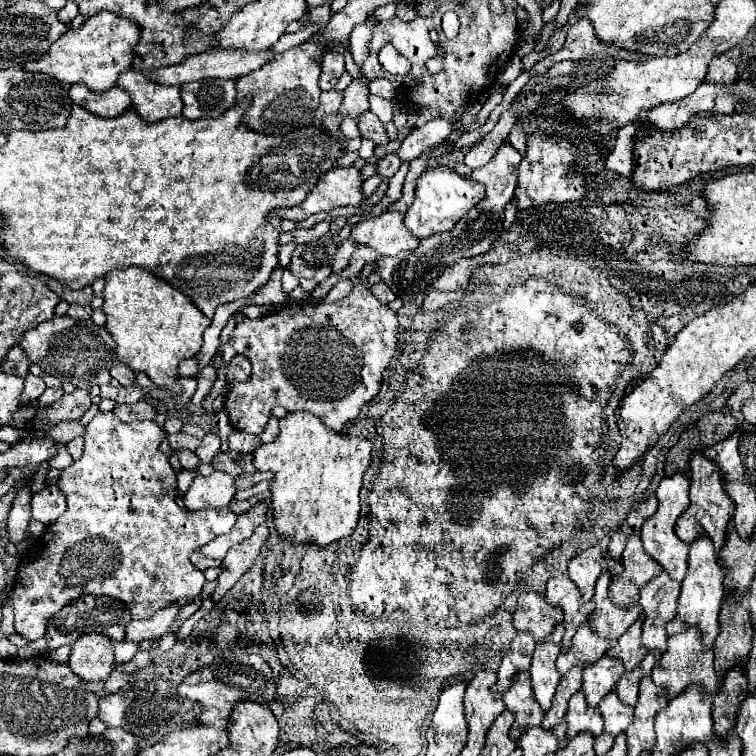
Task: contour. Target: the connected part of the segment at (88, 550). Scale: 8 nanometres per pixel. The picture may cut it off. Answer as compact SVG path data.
M97 413L91 419L91 423L87 425L87 433L85 433L85 451L83 451L83 457L79 461L75 461L71 467L61 469L59 479L57 479L57 487L59 487L59 491L67 499L67 511L57 521L53 521L51 525L47 525L47 531L39 539L35 539L27 547L27 551L21 555L19 569L17 569L17 579L15 579L13 595L11 595L11 605L13 605L13 613L15 613L13 627L15 627L15 633L17 635L21 635L21 637L25 637L29 641L35 641L35 639L43 637L45 635L45 623L53 617L53 613L57 613L59 609L63 609L65 605L69 605L69 601L73 601L73 597L77 597L81 593L115 597L115 599L123 601L129 607L133 619L147 619L157 609L163 609L163 607L175 603L177 599L193 599L193 597L197 597L201 593L201 587L205 585L205 577L203 577L203 571L199 571L191 563L189 557L191 557L191 553L195 549L199 549L201 545L209 543L213 537L223 535L223 533L229 533L233 529L235 521L237 521L237 515L231 509L203 509L203 511L189 513L189 511L185 511L183 507L177 505L177 501L175 501L175 497L177 497L177 475L175 475L173 467L169 465L169 457L159 451L159 445L163 441L163 437L165 437L165 431L155 421L121 423L121 421L117 421L117 417L113 417L113 413Z

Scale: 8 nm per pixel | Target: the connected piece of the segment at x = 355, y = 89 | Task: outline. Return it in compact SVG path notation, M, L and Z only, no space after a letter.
M353 81L343 95L345 97L339 107L339 113L345 113L347 117L359 117L363 111L369 109L369 81Z

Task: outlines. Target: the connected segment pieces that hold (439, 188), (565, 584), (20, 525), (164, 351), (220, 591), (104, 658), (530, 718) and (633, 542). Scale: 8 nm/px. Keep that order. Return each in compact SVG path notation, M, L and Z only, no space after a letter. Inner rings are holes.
M437 167L437 169L427 169L415 187L415 201L405 213L405 227L413 233L413 237L423 239L429 235L437 235L443 231L449 231L455 227L455 223L471 209L475 207L481 199L485 197L485 187L471 181L469 177L457 175L449 167Z
M557 575L547 581L545 601L549 607L557 607L563 611L563 625L567 631L563 637L561 651L567 653L577 627L589 619L593 609L583 609L581 593L577 593L577 587L565 575Z
M21 487L17 497L13 499L13 507L9 511L9 541L13 545L21 543L27 535L27 525L31 521L31 493L29 487Z
M113 269L105 277L103 311L107 317L105 327L117 343L115 355L135 373L145 373L159 389L181 395L179 361L193 357L203 343L203 331L211 325L211 319L169 283L153 277L145 269Z
M259 525L249 539L245 539L239 545L233 545L233 549L229 549L229 553L225 555L225 559L221 563L221 573L219 573L219 579L217 579L217 587L211 595L213 603L217 603L243 577L243 573L253 565L255 557L259 555L261 547L265 545L267 537L269 537L267 527Z
M99 633L79 637L73 643L69 667L83 681L105 681L115 669L111 639Z
M519 673L511 689L503 695L505 707L515 715L515 725L519 735L531 727L539 727L543 713L537 701L533 701L533 691L529 685L529 673Z
M629 537L621 563L623 573L613 577L609 585L609 599L621 609L629 609L639 603L639 589L663 569L645 553L639 537Z

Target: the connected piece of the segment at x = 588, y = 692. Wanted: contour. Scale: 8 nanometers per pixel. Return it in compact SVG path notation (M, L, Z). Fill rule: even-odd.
M607 655L601 657L601 661L597 661L595 665L589 665L589 669L583 669L581 691L585 693L587 705L597 707L607 693L615 691L615 685L623 673L625 669L621 661L607 657Z

